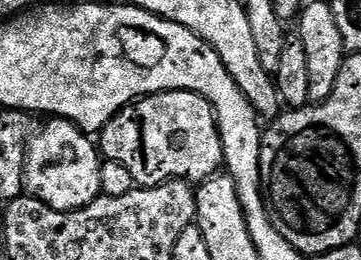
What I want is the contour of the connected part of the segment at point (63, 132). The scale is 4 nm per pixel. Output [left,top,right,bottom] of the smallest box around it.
[24,120,103,211]

